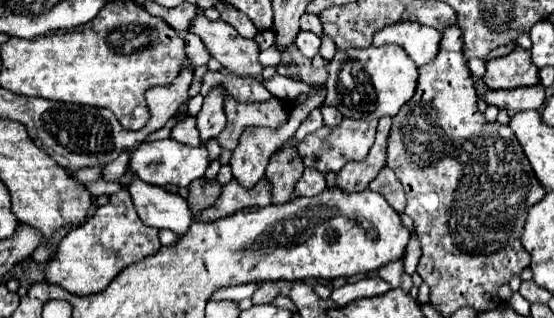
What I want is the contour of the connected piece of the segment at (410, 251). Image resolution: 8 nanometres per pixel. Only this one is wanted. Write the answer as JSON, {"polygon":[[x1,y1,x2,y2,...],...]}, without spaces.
{"polygon":[[414,234,414,236,410,238,410,242,408,242,408,246,406,246,406,254,404,254,404,258,402,258,406,274,412,276,412,274,416,272,416,266,418,266,420,256,422,256,422,252,420,252,420,242,418,242,418,238,416,238,416,234]]}

